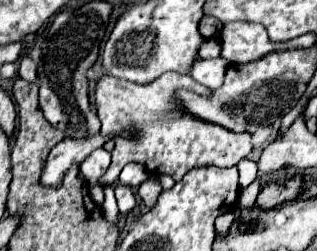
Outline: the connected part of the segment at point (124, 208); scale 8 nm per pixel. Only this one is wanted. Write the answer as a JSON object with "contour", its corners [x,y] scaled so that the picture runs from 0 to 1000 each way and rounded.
{"contour":[[[360,745],[360,777],[366,777],[366,801],[372,801],[379,849],[410,849],[423,833],[429,793],[423,793],[423,769],[404,745]]]}

